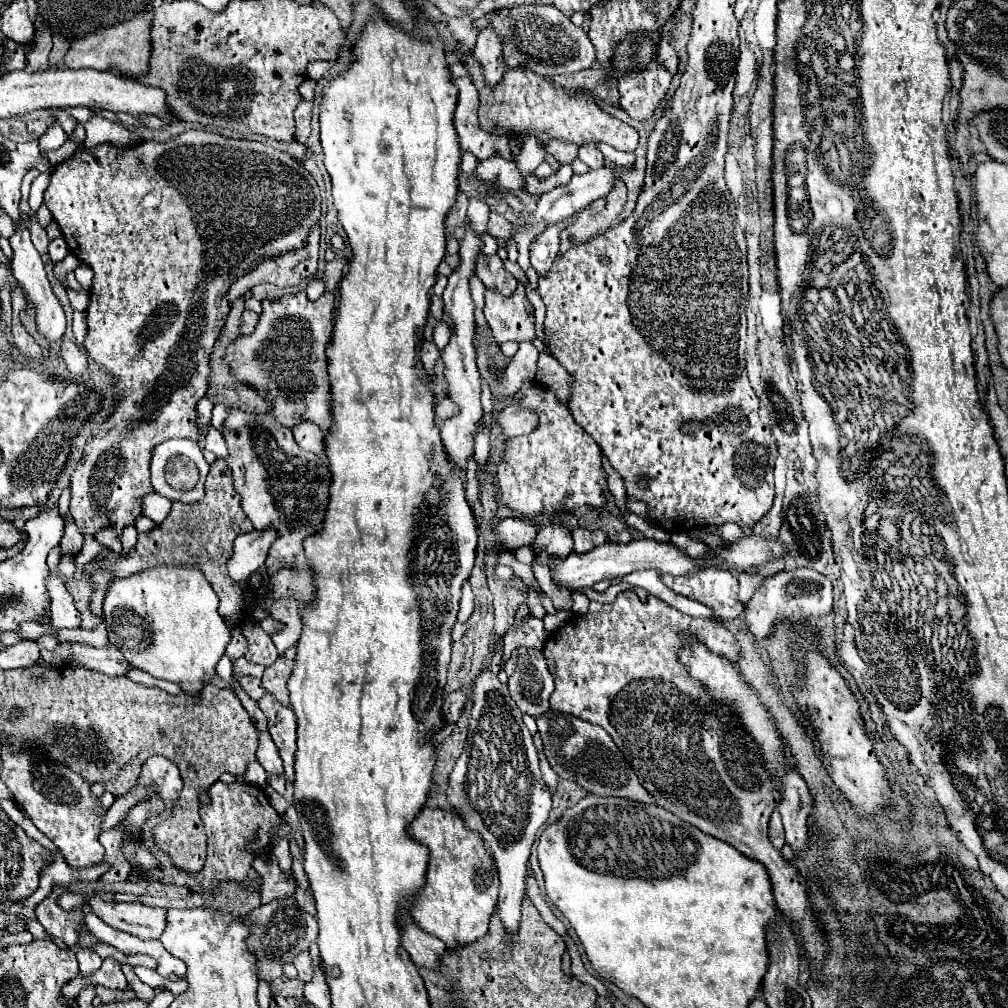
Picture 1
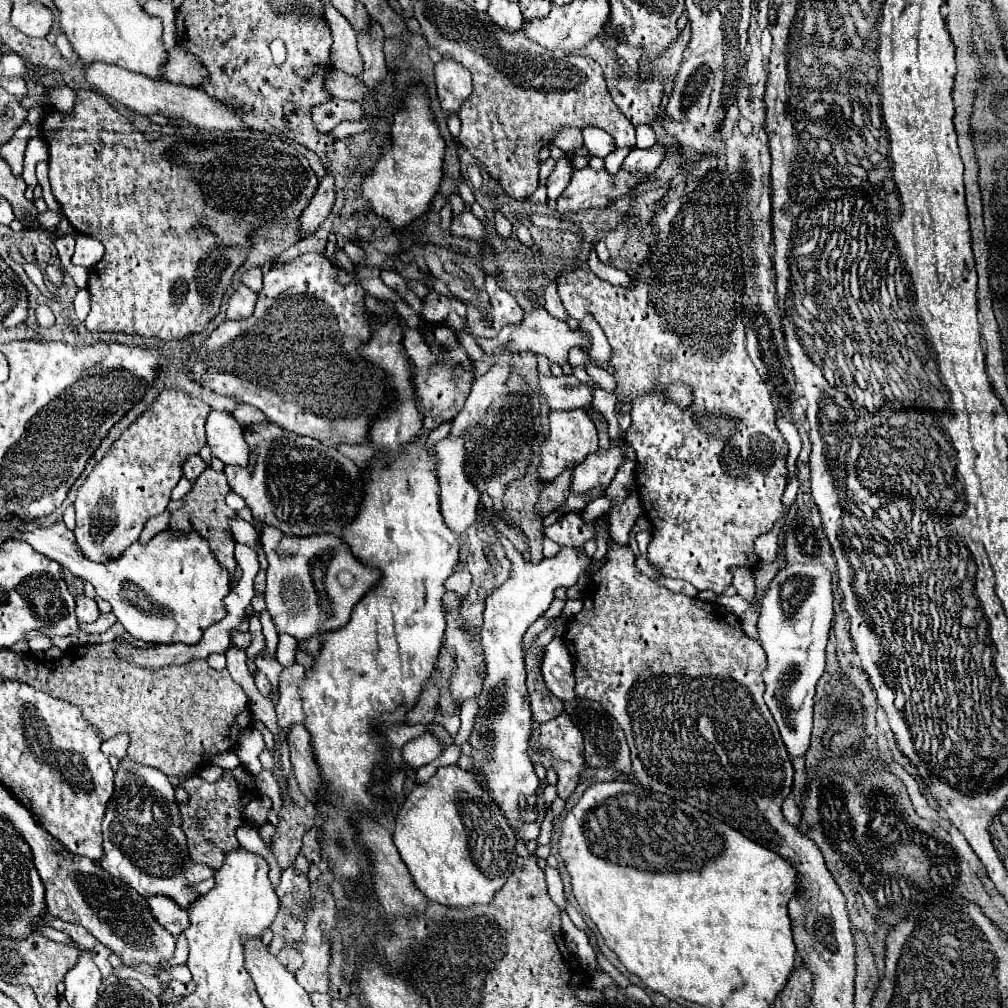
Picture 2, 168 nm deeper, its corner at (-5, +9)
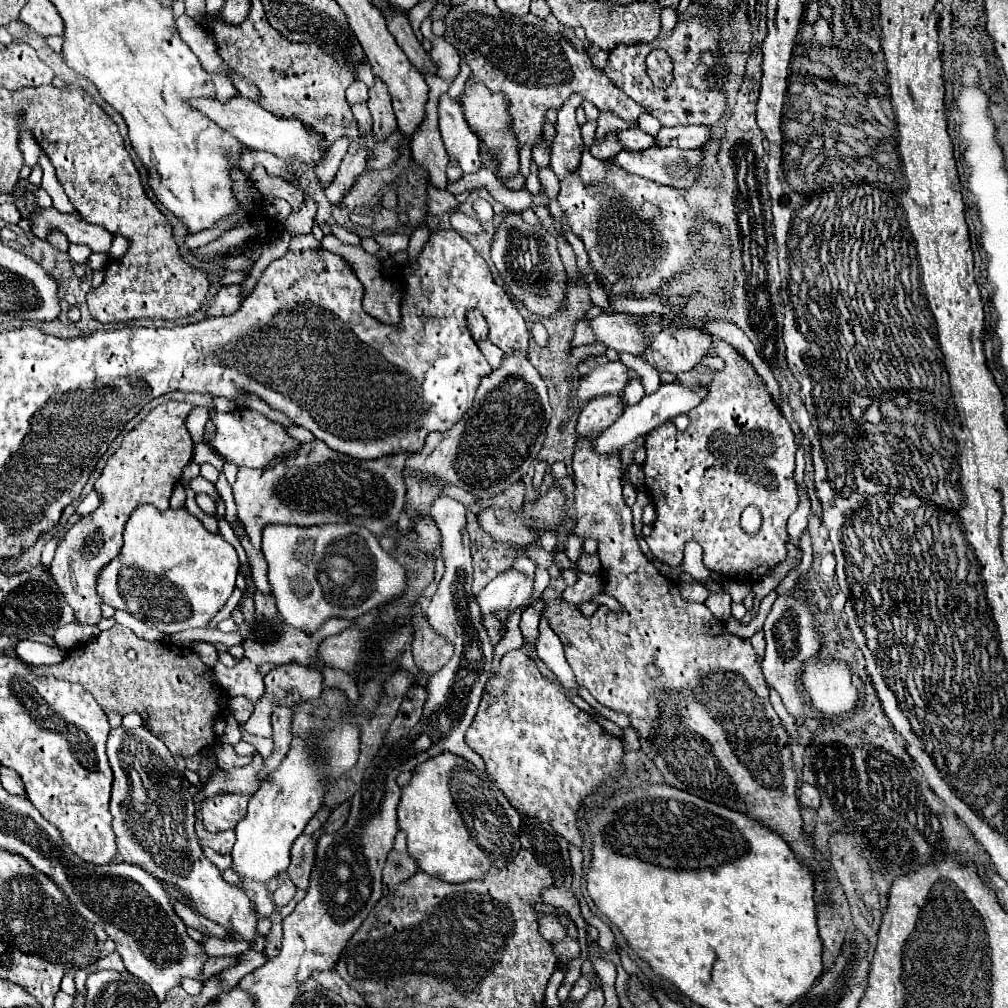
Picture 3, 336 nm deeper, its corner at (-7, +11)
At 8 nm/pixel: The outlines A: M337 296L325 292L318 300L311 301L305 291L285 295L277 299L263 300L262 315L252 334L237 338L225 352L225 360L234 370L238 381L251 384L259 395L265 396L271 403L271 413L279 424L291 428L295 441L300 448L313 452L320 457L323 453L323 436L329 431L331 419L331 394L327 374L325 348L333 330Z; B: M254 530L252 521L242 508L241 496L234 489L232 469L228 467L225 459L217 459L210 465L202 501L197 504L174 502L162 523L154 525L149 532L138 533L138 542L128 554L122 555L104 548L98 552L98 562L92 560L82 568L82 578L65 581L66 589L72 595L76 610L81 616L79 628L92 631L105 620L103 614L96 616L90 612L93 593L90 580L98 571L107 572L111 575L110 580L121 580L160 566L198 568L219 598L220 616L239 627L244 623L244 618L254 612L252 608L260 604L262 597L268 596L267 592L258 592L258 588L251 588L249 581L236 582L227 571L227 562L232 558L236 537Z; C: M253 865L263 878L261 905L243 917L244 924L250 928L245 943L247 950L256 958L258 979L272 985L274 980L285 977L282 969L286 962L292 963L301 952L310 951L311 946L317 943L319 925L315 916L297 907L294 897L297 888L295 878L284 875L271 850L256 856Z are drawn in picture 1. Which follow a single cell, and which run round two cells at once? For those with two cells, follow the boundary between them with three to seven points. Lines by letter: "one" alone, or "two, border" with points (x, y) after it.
A: two, border (291, 429), (301, 420), (309, 420), (323, 432)
B: one
C: two, border (293, 896), (289, 895), (274, 899), (261, 905)

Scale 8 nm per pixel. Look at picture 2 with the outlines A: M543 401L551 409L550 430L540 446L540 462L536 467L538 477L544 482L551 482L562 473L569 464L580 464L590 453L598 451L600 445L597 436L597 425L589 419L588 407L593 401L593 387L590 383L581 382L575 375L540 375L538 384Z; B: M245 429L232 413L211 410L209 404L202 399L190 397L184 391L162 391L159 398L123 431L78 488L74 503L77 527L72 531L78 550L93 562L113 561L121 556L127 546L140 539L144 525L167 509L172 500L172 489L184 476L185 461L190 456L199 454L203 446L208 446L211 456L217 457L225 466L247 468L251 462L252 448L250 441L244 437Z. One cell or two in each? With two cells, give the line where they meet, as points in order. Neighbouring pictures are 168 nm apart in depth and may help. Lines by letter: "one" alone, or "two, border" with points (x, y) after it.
A: two, border (551, 410), (571, 410), (577, 408), (586, 410)
B: two, border (211, 410), (204, 421), (206, 445)

